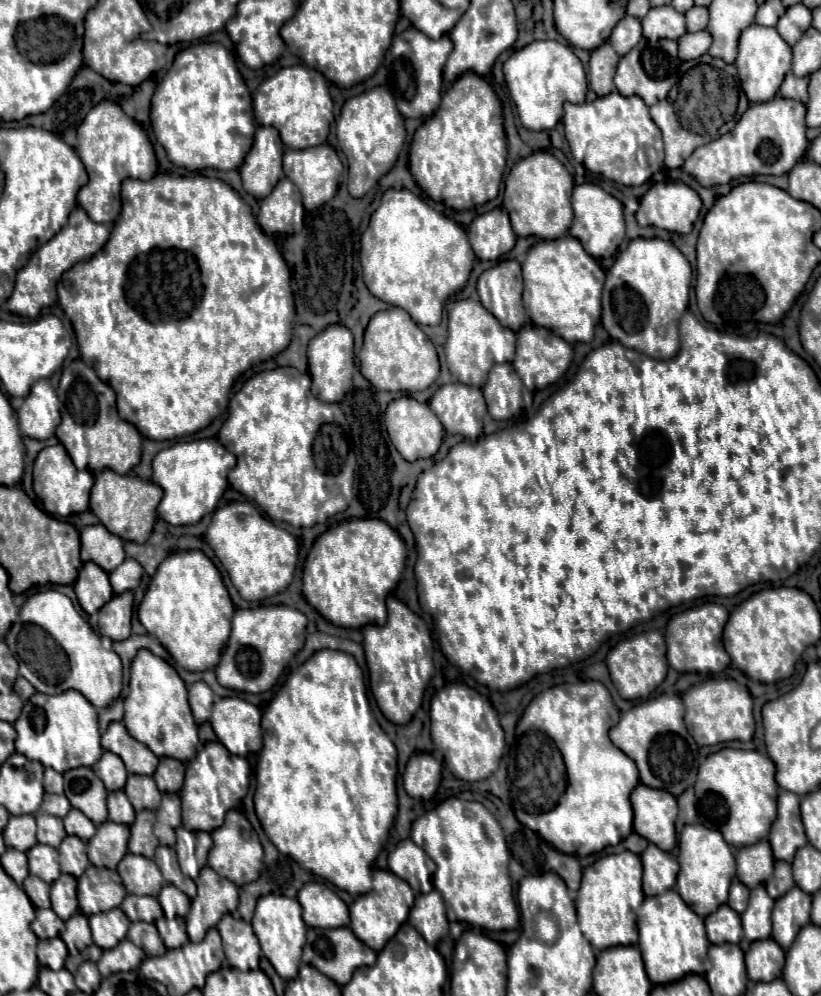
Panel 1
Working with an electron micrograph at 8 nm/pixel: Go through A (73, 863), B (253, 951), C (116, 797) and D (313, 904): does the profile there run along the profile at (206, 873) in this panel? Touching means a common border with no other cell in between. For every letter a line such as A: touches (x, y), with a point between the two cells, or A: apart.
A: apart
B: touches (222, 916)
C: apart
D: apart

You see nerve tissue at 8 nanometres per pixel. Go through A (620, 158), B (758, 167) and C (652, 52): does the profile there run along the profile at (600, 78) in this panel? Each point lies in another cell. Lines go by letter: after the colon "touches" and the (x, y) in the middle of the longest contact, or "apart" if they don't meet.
A: touches (606, 94)
B: apart
C: touches (615, 73)

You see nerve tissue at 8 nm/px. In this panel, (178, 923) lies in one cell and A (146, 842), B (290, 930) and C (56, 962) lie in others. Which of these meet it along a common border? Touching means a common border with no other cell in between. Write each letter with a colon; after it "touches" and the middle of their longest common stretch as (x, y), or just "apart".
A: apart
B: apart
C: apart

